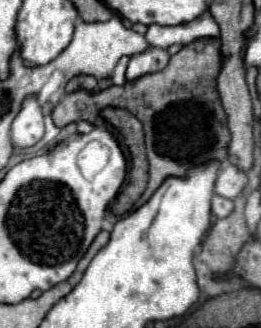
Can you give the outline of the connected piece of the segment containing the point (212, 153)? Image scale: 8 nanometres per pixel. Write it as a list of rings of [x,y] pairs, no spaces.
[[[200,38],[186,44],[178,54],[174,54],[162,72],[146,74],[136,82],[126,82],[124,86],[110,86],[108,90],[102,90],[98,94],[80,90],[64,96],[64,100],[56,104],[52,112],[52,120],[58,128],[64,128],[66,124],[80,120],[86,120],[90,124],[96,122],[104,124],[100,118],[100,110],[104,110],[106,106],[124,108],[132,112],[144,126],[146,156],[150,164],[148,186],[134,204],[134,208],[140,208],[146,200],[150,200],[150,196],[160,188],[160,184],[166,178],[170,176],[182,178],[190,168],[208,162],[224,162],[228,158],[230,130],[216,88],[220,68],[222,68],[220,38]]]

